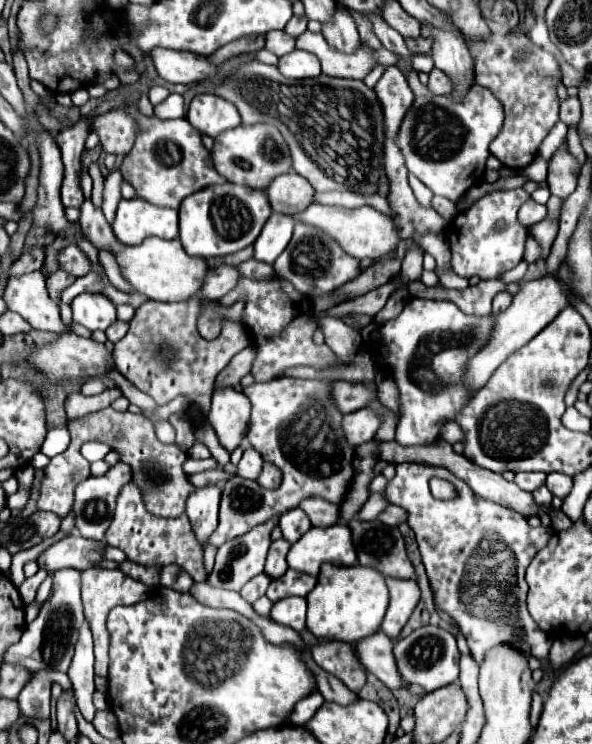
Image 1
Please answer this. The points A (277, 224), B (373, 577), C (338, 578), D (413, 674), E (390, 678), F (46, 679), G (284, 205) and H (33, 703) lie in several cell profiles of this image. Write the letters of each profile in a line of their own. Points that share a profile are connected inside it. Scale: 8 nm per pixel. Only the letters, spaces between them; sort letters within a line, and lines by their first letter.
A
B C
D
E
F H
G

